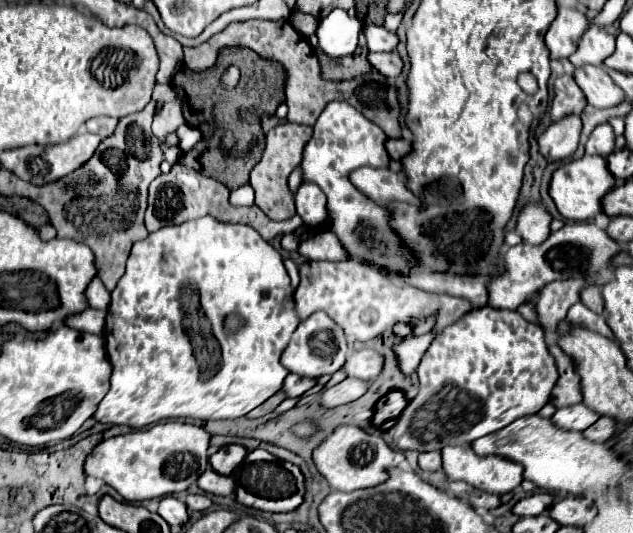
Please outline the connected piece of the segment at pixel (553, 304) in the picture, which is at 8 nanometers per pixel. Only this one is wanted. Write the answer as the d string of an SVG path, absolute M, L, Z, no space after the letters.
M563 280L547 284L539 296L535 296L533 306L537 312L539 326L545 332L555 332L555 324L567 316L567 310L579 302L579 290L587 286L589 280Z

